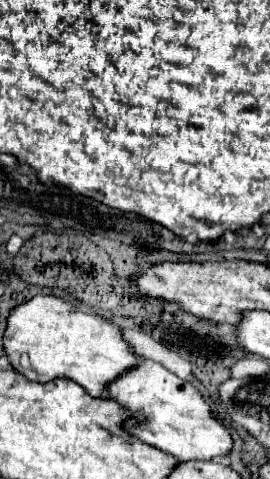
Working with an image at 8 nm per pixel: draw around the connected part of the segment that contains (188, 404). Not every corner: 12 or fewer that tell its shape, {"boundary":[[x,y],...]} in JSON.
{"boundary":[[144,356],[108,386],[142,442],[180,462],[234,446],[192,384]]}

